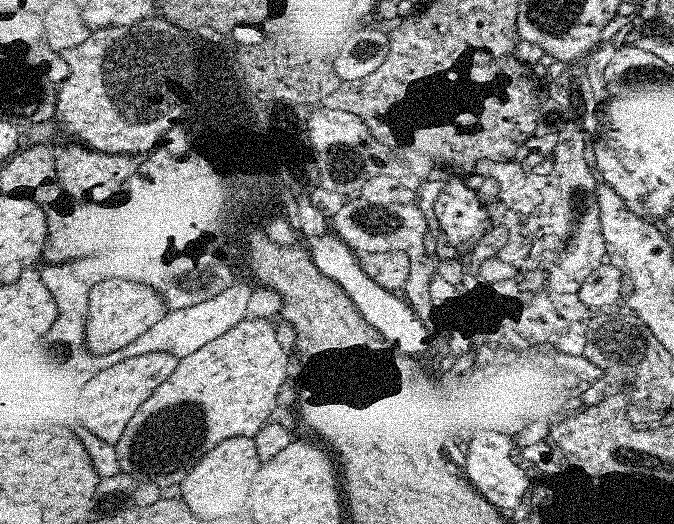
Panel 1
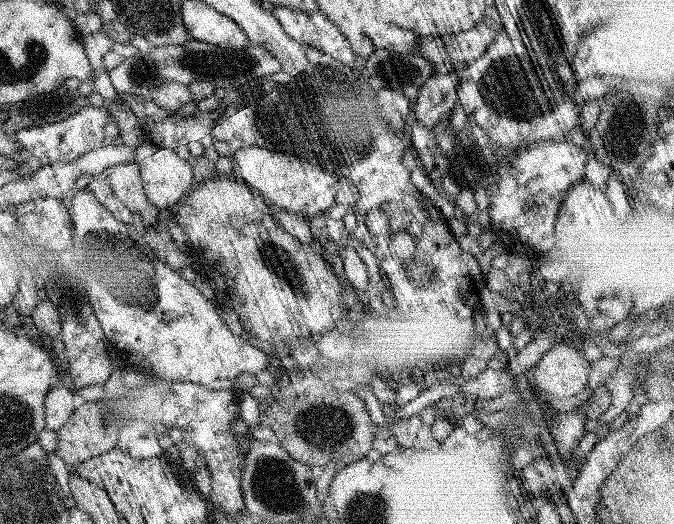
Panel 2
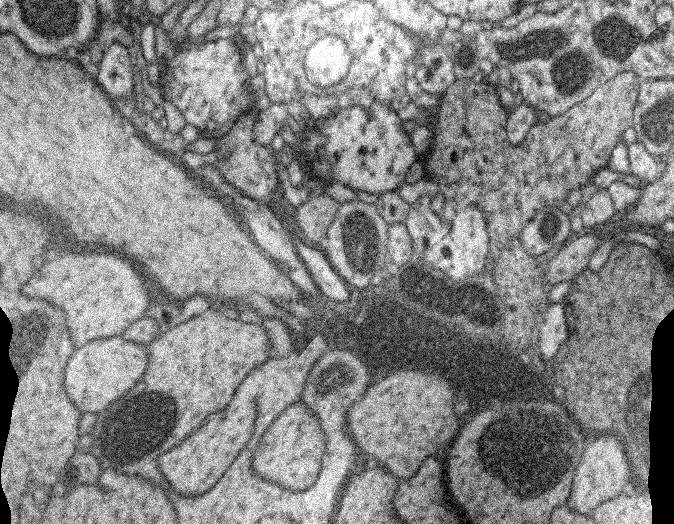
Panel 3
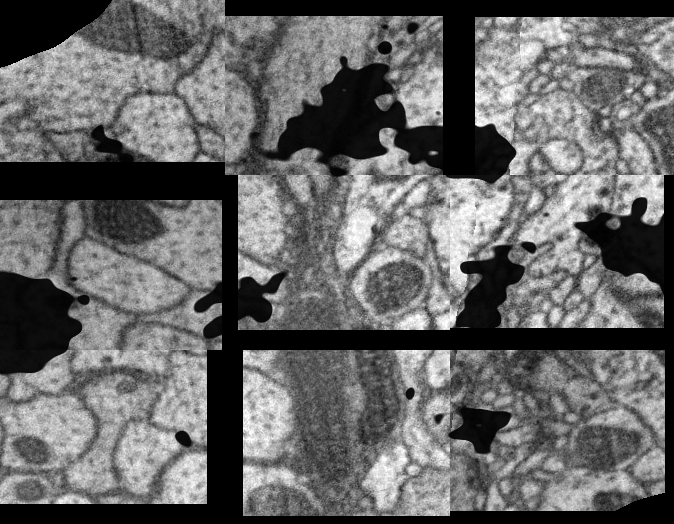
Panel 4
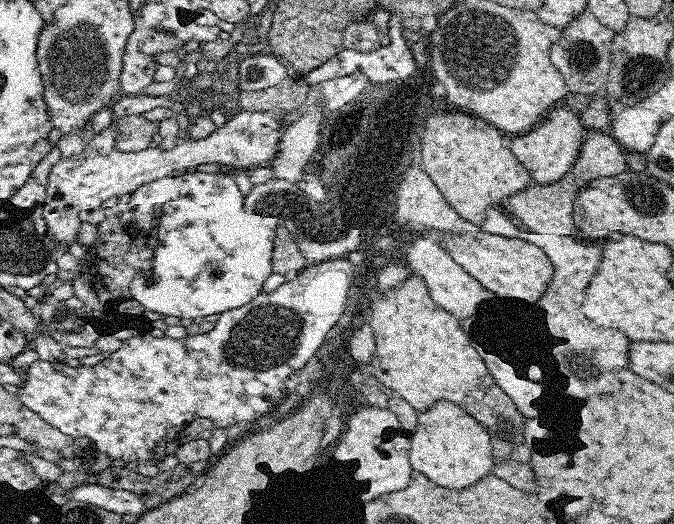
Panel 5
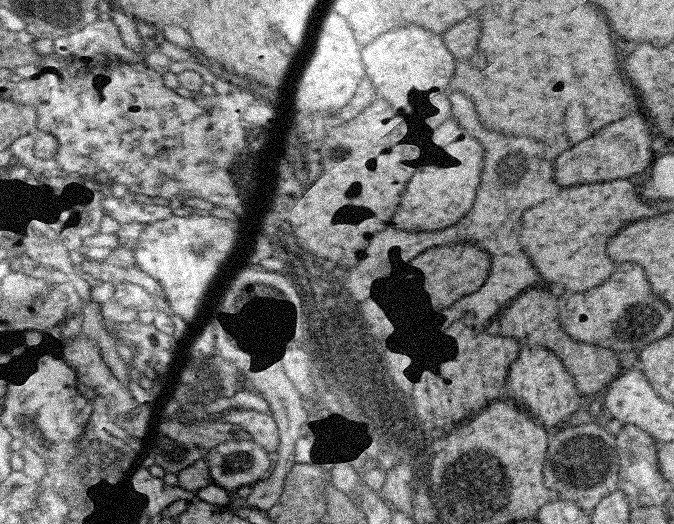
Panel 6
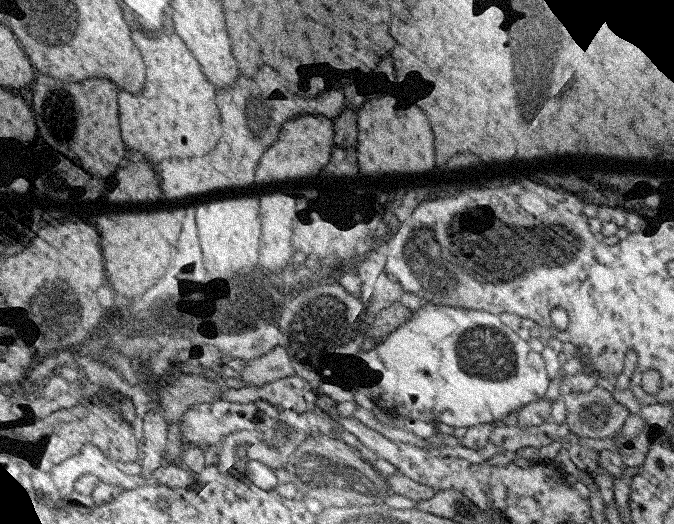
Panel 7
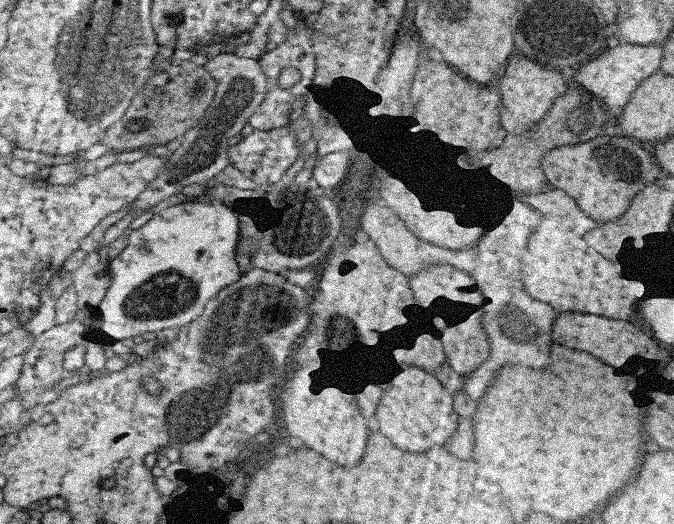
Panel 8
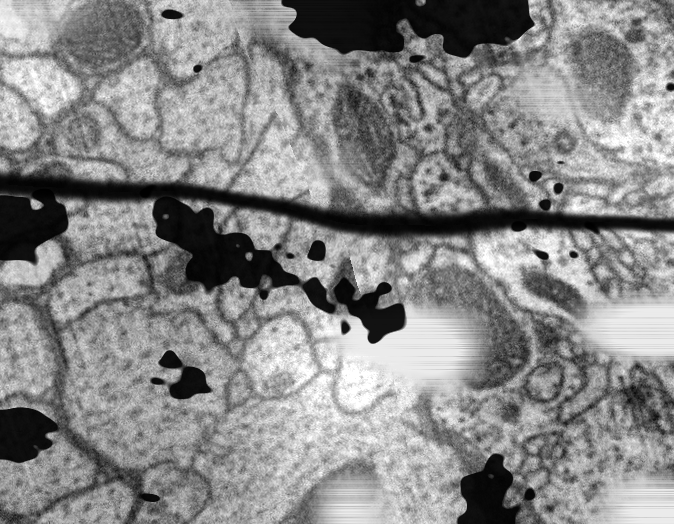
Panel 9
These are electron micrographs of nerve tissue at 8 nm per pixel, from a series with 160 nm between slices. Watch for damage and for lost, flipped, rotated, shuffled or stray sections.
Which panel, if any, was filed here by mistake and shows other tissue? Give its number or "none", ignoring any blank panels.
2

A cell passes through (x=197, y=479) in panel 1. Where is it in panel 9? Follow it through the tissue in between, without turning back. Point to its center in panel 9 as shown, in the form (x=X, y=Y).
(x=280, y=360)

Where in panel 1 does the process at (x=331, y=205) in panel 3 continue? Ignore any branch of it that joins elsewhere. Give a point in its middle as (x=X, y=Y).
(x=391, y=270)

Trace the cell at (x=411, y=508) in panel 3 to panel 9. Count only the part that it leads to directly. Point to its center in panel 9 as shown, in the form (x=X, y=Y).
(x=133, y=92)

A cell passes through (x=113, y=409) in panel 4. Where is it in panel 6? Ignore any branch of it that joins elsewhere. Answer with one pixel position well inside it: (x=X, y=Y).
(x=533, y=318)

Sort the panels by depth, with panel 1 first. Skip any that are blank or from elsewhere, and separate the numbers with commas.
1, 3, 4, 5, 6, 7, 8, 9

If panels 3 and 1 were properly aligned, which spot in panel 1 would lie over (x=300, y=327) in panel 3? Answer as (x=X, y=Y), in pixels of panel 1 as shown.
(x=287, y=270)

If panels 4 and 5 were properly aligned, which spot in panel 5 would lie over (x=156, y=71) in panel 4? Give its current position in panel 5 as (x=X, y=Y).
(x=435, y=516)

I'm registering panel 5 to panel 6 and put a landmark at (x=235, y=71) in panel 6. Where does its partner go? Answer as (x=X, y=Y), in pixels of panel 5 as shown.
(x=230, y=460)

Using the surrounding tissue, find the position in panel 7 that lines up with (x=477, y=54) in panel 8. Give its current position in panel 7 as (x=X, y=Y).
(x=74, y=267)

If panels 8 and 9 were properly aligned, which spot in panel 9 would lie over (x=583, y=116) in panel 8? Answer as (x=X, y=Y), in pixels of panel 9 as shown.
(x=68, y=138)

